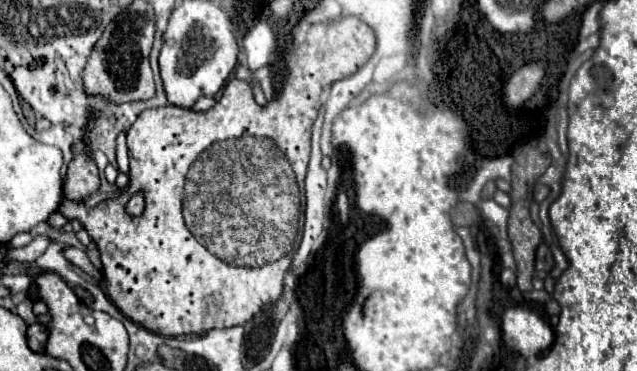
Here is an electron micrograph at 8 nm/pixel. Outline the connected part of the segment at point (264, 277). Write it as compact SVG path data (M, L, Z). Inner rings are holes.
M343 17L341 21L333 21L329 25L317 25L311 27L305 45L293 49L285 55L287 63L287 79L281 95L267 103L267 107L259 107L253 99L251 87L239 79L231 79L221 95L221 99L209 109L209 111L193 111L183 107L157 107L157 109L145 109L131 131L127 133L127 147L129 147L129 189L117 199L109 199L99 203L95 209L87 207L79 201L63 199L59 205L59 213L69 219L79 219L81 225L87 229L91 239L97 243L101 251L103 261L103 275L107 281L107 295L111 301L121 309L125 317L131 321L143 325L145 329L159 333L159 335L205 335L211 329L227 329L245 325L255 315L259 315L265 307L273 305L283 289L283 275L291 267L291 257L285 257L283 261L275 261L271 265L263 265L257 269L249 267L231 267L223 261L219 261L215 255L211 255L185 227L183 215L181 215L181 195L183 195L183 183L187 169L197 159L199 153L203 153L211 143L225 141L233 137L257 135L257 137L269 137L275 141L275 145L285 153L289 159L299 185L305 181L309 153L311 153L311 127L315 123L315 117L321 107L321 91L329 87L331 83L345 79L353 75L361 65L367 63L367 59L375 51L375 35L369 25L363 25L357 17ZM133 193L143 193L145 197L145 211L139 217L131 217L125 211L127 201L133 197Z

